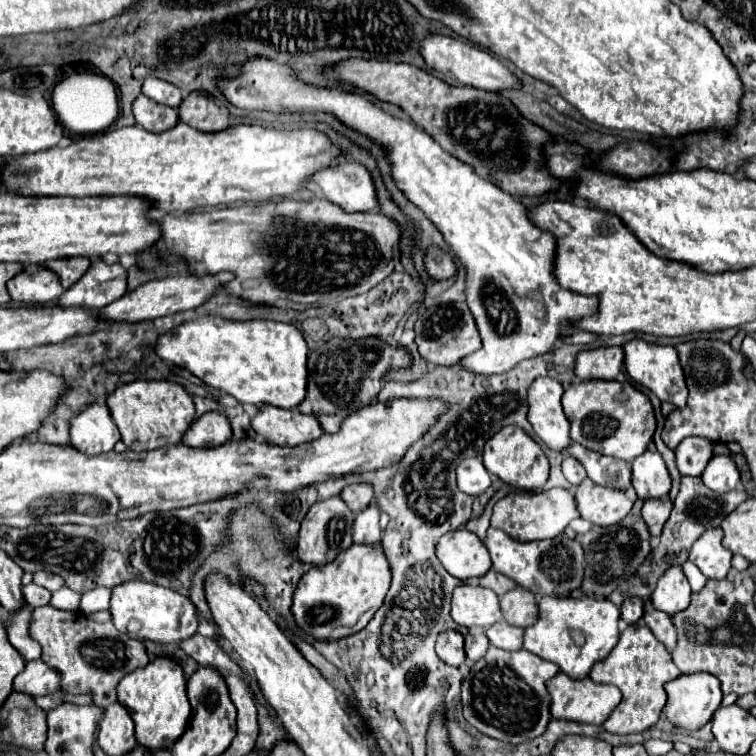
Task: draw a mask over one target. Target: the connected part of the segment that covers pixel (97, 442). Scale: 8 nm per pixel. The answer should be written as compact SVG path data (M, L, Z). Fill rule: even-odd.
M90 404L70 422L70 444L86 456L106 454L118 440L120 432L112 422L106 404Z

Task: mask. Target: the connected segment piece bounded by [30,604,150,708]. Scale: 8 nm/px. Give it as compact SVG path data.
M54 606L32 610L30 636L42 646L42 660L62 674L62 690L70 694L90 694L94 704L106 708L116 702L116 684L128 672L148 664L146 648L140 640L120 634L112 622L94 622L82 612L64 612Z

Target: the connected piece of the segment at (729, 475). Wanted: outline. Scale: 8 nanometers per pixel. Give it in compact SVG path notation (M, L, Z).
M712 456L702 472L702 480L714 492L730 492L736 488L740 474L730 456Z

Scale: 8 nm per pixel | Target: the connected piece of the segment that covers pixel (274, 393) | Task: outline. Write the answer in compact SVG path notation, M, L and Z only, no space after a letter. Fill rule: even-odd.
M204 316L160 336L156 354L174 366L190 370L210 388L228 392L240 404L272 404L290 410L306 396L308 346L292 324L274 320L226 322Z

